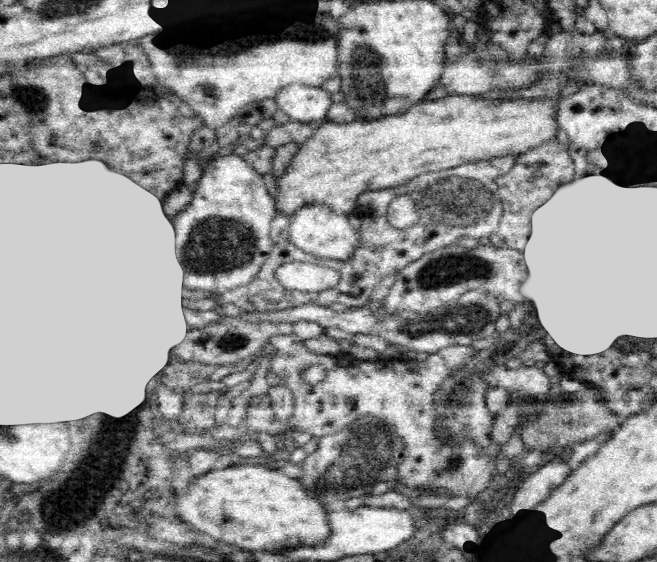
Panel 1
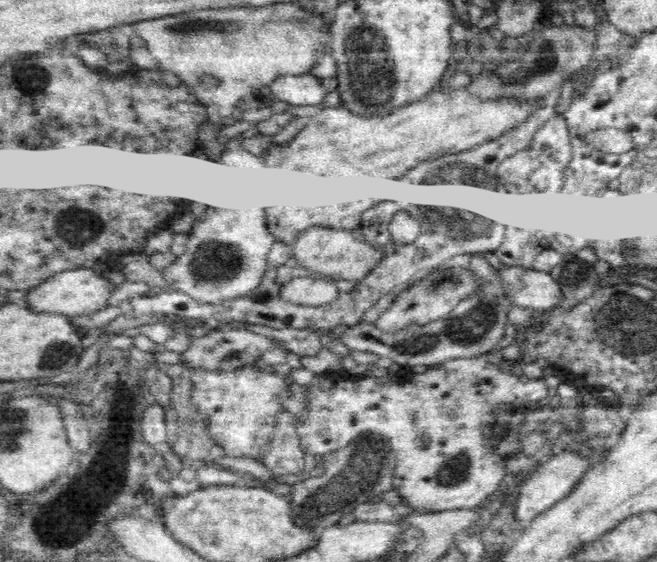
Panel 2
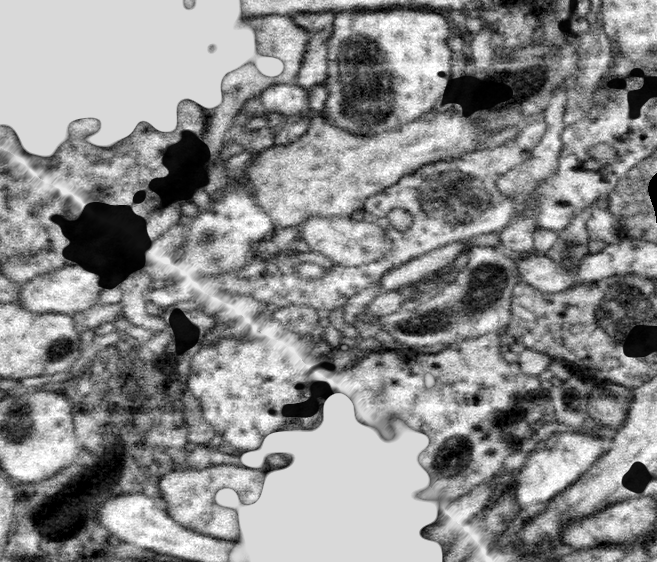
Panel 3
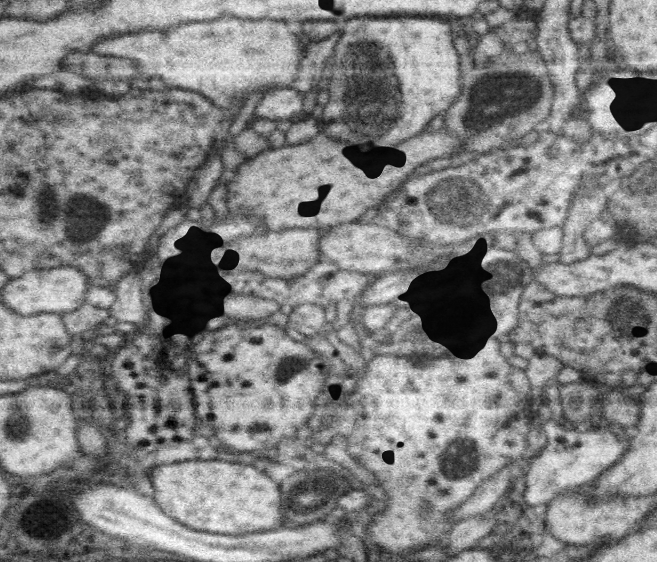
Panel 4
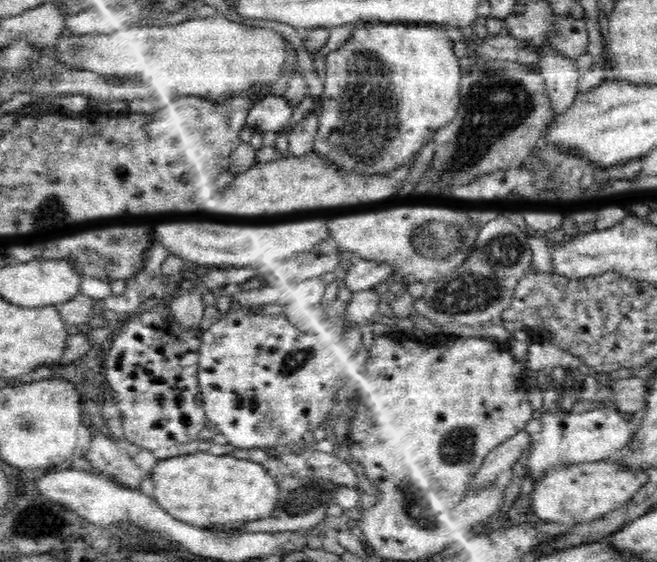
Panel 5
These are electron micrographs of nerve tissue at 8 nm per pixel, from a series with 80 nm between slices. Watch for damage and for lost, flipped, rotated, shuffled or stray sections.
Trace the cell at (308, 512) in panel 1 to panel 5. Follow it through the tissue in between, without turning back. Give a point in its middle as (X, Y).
(207, 490)

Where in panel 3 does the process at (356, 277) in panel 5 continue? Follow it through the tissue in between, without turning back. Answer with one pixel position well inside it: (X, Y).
(431, 262)

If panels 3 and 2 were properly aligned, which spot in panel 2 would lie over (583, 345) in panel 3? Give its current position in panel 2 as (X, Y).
(587, 354)

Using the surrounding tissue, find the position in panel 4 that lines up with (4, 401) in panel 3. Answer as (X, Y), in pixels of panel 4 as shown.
(0, 397)

